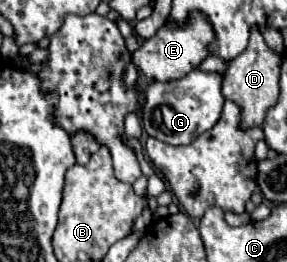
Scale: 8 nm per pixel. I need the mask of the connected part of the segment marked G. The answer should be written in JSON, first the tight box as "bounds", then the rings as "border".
{"bounds":[141,70,225,146],"border":[[[195,70],[175,82],[153,82],[145,92],[145,106],[141,112],[141,124],[145,132],[161,142],[179,146],[191,144],[199,134],[215,126],[221,116],[225,98],[221,94],[223,74]]]}

